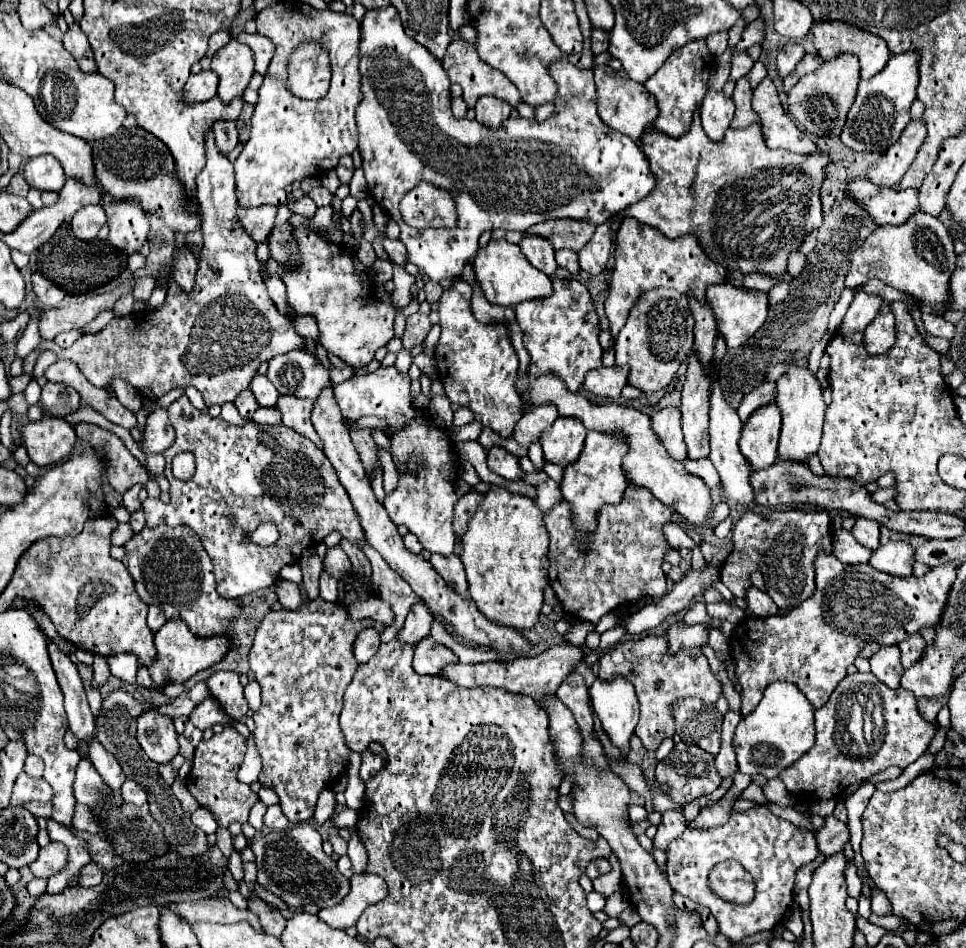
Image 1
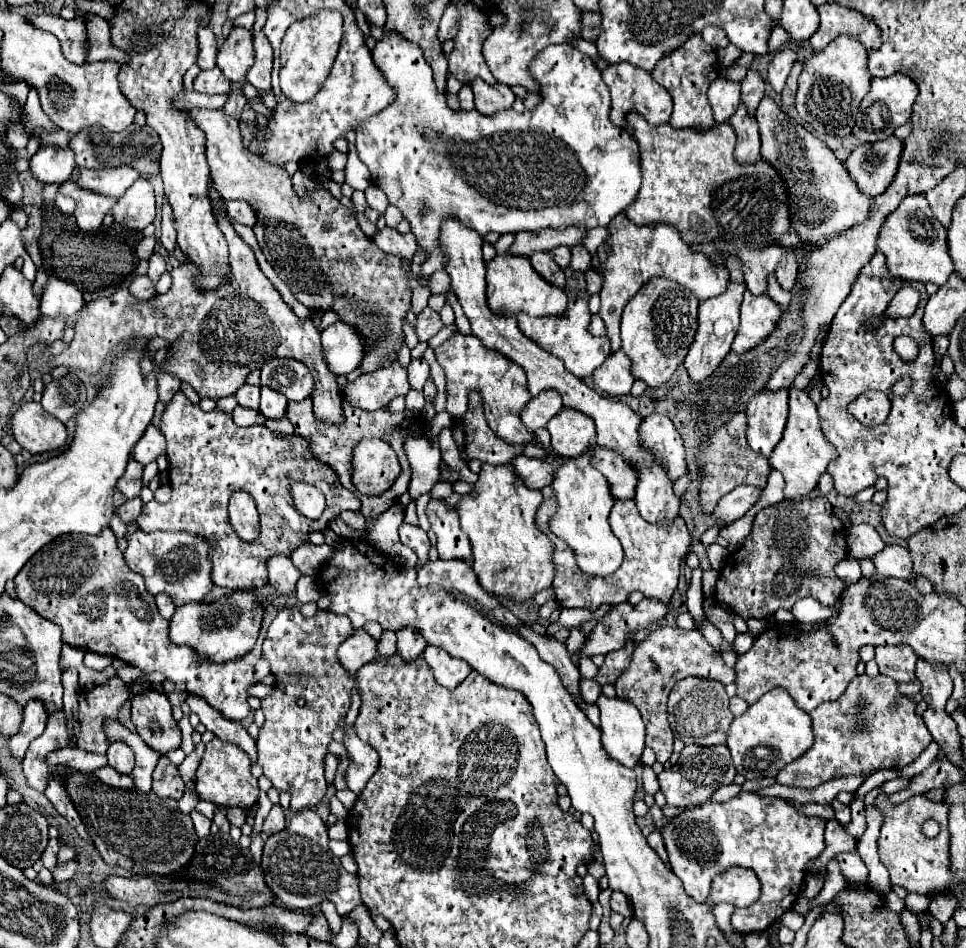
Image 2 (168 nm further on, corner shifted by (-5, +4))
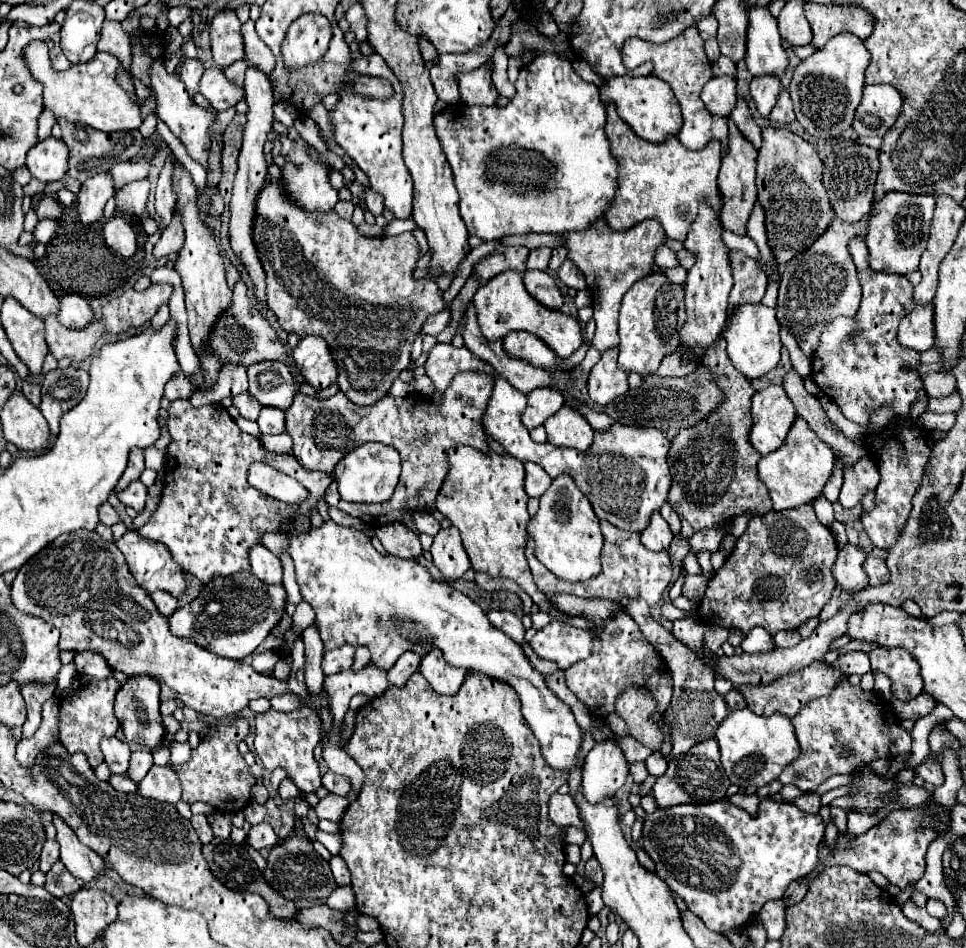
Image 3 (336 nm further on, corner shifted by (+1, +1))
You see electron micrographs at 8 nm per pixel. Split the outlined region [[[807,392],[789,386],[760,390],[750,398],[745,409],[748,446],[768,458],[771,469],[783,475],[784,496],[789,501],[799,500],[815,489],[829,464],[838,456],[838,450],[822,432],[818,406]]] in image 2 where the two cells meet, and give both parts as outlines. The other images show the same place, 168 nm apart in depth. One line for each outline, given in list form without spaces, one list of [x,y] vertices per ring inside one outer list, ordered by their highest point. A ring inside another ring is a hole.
[[[790,387],[760,390],[750,398],[746,412],[746,439],[754,452],[769,458],[779,444],[788,417]]]
[[[790,387],[788,400],[788,417],[782,438],[768,458],[773,471],[778,470],[785,480],[784,496],[786,500],[799,500],[807,496],[817,487],[823,473],[833,459],[838,456],[838,450],[825,438],[818,414],[818,406],[810,398],[808,391]]]

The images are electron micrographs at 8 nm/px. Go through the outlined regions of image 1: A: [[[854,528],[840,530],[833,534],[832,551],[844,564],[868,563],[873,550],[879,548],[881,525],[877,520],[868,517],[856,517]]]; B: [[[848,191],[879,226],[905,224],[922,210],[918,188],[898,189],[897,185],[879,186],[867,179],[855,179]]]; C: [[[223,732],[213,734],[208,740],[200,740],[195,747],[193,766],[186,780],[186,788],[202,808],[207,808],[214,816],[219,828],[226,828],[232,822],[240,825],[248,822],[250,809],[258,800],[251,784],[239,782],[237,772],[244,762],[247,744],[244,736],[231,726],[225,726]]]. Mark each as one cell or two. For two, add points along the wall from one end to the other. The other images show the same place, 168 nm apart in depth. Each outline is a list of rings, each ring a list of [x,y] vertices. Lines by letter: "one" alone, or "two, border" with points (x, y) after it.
A: two, border (851, 531), (861, 543), (872, 550)
B: one
C: one

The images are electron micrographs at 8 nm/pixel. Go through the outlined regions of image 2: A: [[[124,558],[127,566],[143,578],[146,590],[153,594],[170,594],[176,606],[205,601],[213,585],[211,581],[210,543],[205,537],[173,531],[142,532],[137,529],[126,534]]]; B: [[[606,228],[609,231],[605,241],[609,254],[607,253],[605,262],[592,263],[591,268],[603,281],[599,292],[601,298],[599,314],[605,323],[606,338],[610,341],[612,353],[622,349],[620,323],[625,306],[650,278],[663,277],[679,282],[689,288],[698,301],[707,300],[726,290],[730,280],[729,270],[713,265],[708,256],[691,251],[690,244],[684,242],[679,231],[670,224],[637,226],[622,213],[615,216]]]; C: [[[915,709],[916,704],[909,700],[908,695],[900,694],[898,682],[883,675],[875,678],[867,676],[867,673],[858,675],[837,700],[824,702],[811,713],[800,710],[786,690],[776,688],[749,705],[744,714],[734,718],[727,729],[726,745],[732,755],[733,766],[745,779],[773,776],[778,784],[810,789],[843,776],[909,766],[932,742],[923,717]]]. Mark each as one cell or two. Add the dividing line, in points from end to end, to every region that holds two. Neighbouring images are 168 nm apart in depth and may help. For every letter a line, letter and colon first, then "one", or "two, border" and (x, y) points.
A: one
B: one
C: two, border (809, 713), (813, 736), (812, 743), (796, 760), (785, 765), (776, 774), (776, 777)

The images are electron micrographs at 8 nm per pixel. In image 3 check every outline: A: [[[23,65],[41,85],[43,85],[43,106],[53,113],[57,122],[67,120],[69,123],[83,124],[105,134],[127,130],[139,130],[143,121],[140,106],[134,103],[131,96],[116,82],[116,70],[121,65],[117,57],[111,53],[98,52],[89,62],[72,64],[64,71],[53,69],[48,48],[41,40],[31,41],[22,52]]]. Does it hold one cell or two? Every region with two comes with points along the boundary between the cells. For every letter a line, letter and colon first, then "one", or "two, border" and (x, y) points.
A: one

